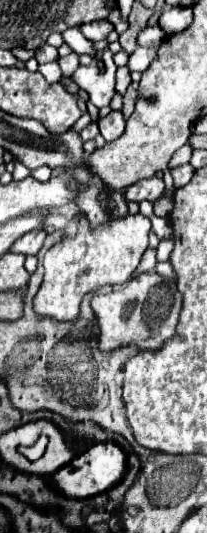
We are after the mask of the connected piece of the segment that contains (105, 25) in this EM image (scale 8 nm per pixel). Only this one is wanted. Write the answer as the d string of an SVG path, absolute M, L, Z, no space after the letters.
M98 20L98 22L82 24L80 30L90 42L96 42L96 40L106 40L106 36L114 30L114 24L110 20Z

